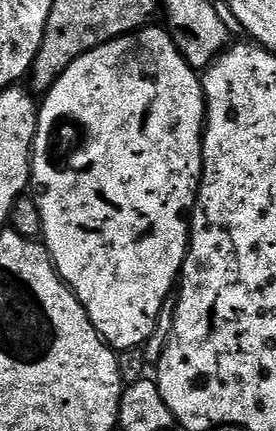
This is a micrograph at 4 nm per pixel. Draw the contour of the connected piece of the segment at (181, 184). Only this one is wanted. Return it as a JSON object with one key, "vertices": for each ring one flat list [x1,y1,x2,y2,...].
{"vertices":[[148,25,142,31,123,35,109,41,97,49,87,51,65,73,61,73,53,86,42,96,38,104,39,124,35,130,35,142,31,149,30,190,43,222,42,242,55,263,63,282,71,288,85,313,93,321,99,335,107,346,116,352,127,351,131,347,142,348,143,342,155,331,159,314,177,287,177,280,183,270,187,256,187,245,191,238,189,216,195,206,195,192,199,190,199,176,203,173,203,129,205,126,205,100,203,85,196,68,188,65,175,45,170,30]]}

